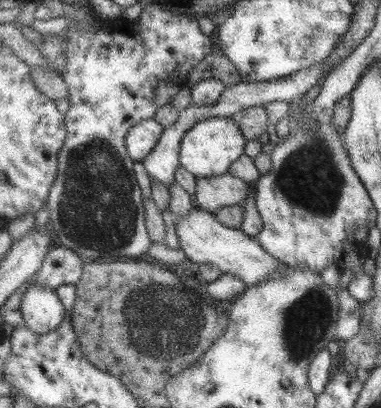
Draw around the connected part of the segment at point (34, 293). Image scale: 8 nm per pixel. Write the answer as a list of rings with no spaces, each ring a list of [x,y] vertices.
[[[31,278],[20,301],[20,313],[21,324],[42,334],[55,329],[63,321],[65,308],[53,288],[39,285]]]

